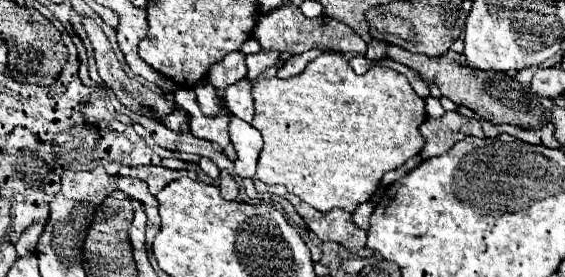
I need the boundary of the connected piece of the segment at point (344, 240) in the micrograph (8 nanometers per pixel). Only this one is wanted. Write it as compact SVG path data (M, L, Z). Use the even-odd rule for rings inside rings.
M254 179L254 187L260 193L274 193L288 199L296 207L298 215L306 221L306 225L318 235L320 241L336 241L358 257L372 255L372 251L366 247L366 231L354 225L352 215L348 211L342 211L338 207L326 213L314 211L314 207L302 203L302 199L288 193L282 185L266 185L260 179Z

